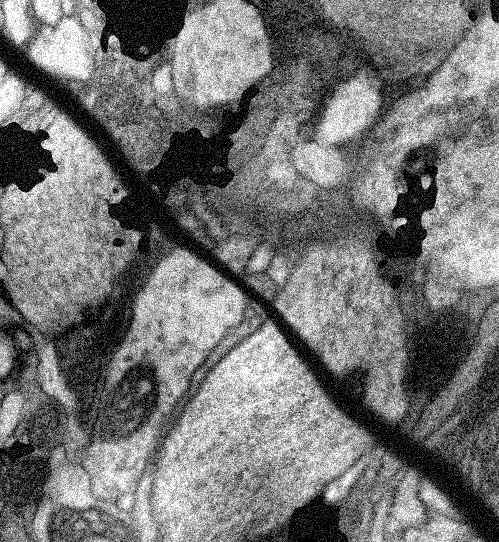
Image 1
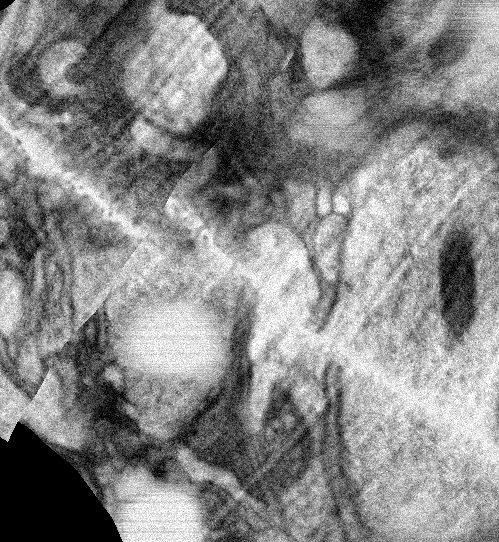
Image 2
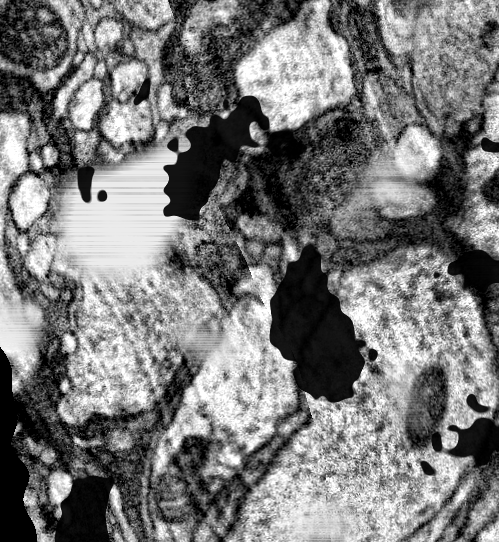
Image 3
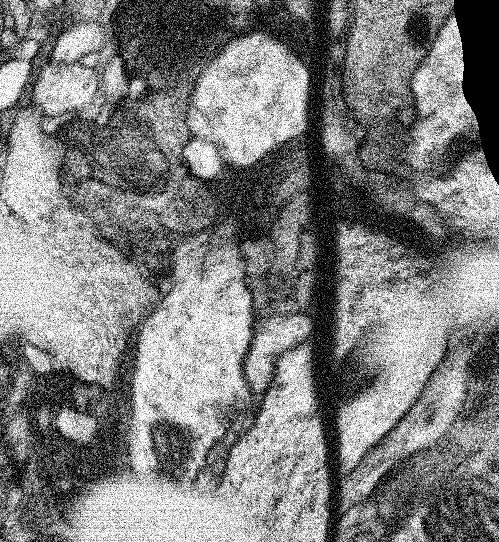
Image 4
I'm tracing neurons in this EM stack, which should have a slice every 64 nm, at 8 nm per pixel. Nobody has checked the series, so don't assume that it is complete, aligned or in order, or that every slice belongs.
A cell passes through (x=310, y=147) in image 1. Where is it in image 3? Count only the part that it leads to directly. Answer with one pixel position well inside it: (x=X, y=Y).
(x=398, y=200)

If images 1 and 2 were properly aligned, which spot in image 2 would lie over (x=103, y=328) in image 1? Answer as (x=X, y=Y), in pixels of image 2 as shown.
(x=227, y=396)

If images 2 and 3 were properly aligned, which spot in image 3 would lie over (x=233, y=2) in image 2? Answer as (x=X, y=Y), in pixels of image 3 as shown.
(x=385, y=50)

